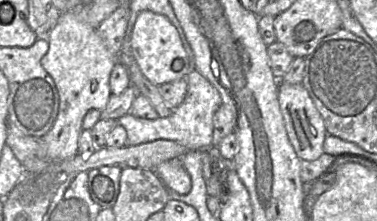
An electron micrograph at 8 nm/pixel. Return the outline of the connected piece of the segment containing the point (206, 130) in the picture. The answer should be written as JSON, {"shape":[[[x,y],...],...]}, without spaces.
{"shape":[[[195,68],[183,79],[186,79],[188,84],[185,99],[178,107],[172,109],[168,117],[148,120],[127,113],[116,120],[117,124],[124,127],[127,132],[125,146],[136,146],[157,140],[174,141],[188,150],[206,149],[212,145],[213,116],[223,104],[221,96]]]}

